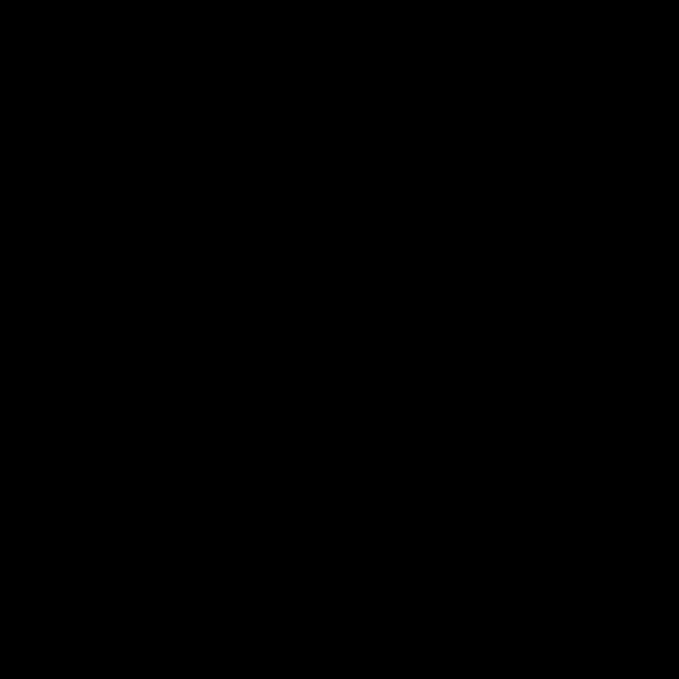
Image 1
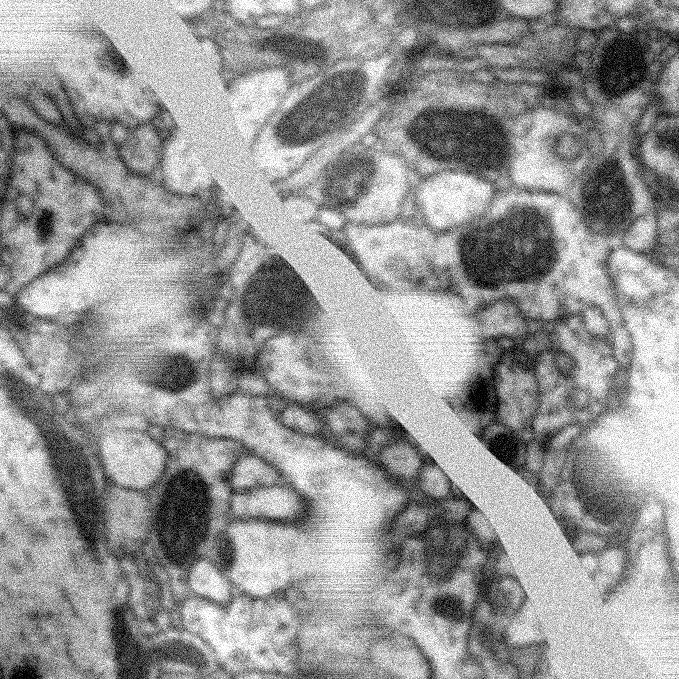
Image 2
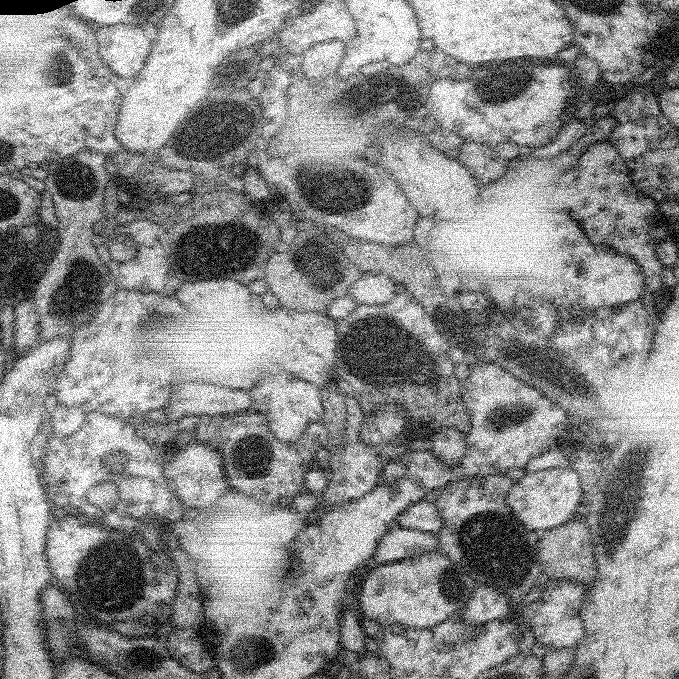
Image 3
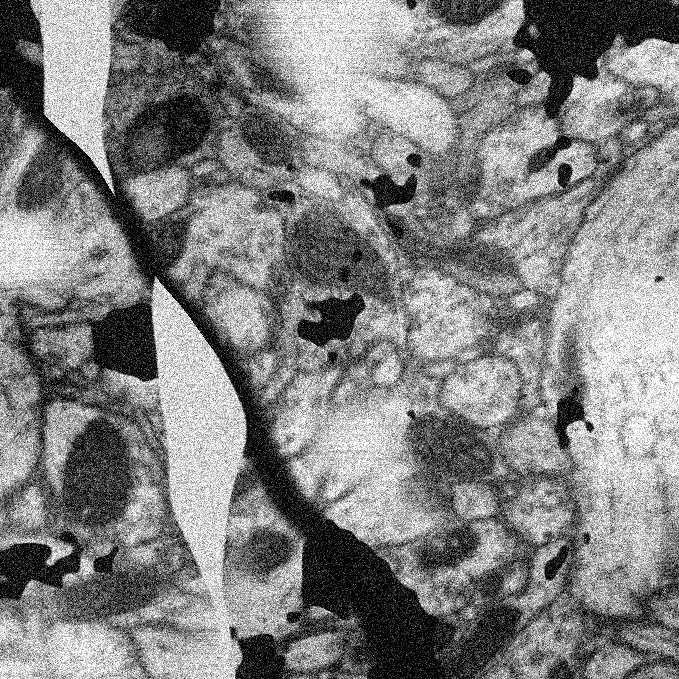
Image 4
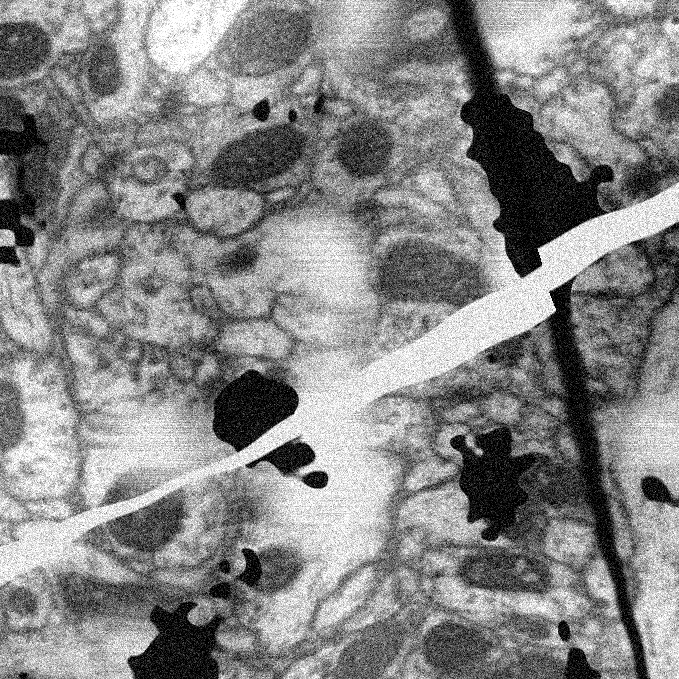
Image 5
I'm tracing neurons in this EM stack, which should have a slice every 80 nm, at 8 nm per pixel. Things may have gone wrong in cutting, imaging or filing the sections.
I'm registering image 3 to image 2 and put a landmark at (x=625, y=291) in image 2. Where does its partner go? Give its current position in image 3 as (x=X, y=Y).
(x=36, y=394)

